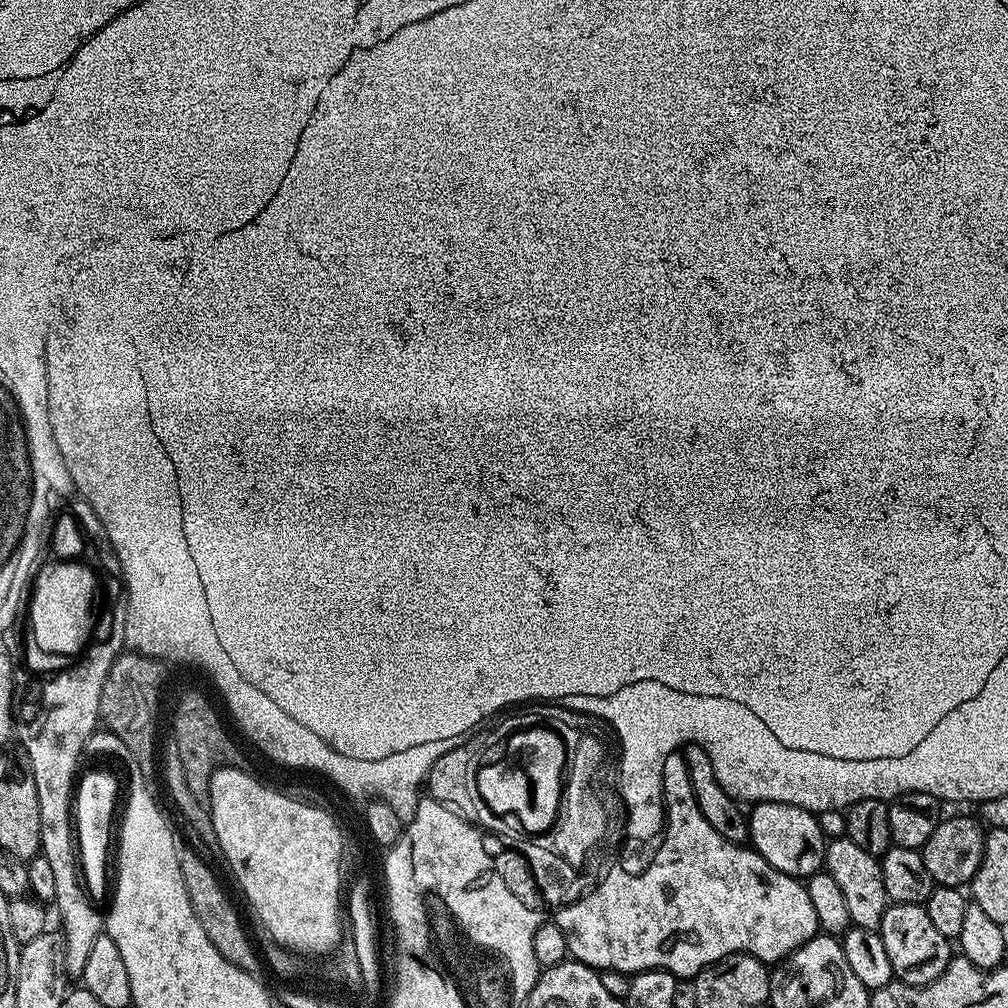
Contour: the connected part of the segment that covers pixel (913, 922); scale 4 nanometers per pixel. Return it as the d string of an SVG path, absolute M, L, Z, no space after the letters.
M889 903L882 914L878 931L882 946L886 946L886 955L890 957L892 975L904 984L922 986L934 982L943 974L953 958L953 945L934 926L925 905Z

